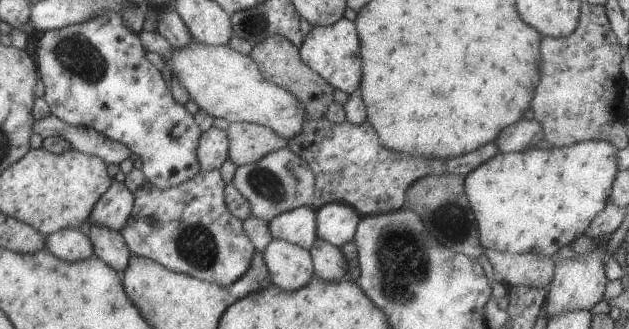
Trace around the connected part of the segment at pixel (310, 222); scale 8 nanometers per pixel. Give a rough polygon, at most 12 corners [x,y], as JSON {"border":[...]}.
{"border":[[305,205],[268,224],[273,239],[310,250],[318,238],[316,214]]}

